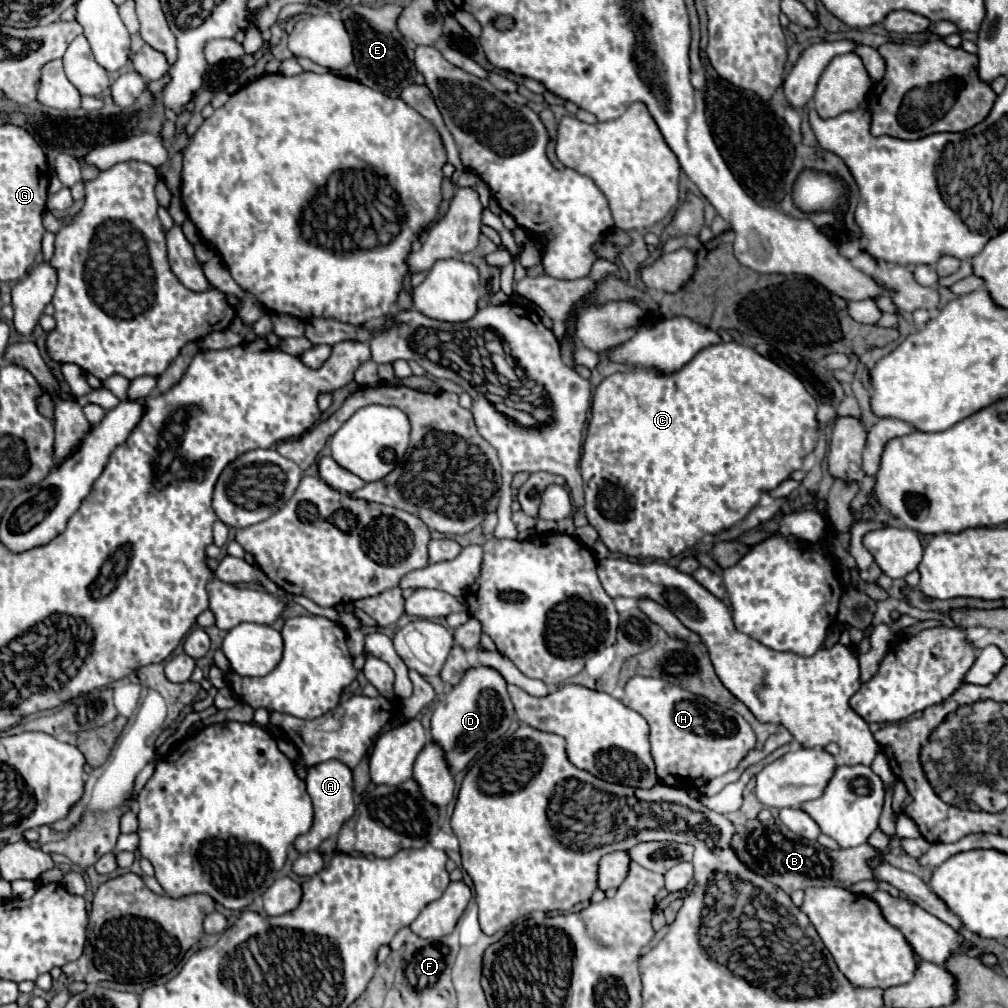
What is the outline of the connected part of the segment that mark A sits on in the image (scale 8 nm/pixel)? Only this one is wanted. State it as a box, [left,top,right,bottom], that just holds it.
[294,760,354,854]

